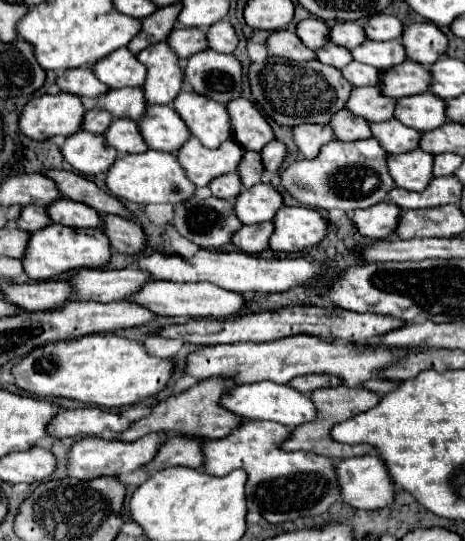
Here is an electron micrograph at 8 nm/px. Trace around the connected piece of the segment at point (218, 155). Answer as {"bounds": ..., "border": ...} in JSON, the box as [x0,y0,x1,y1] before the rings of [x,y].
{"bounds":[177,137,245,187],"border":[[[191,137],[177,153],[179,163],[187,171],[187,177],[197,187],[209,185],[209,181],[219,175],[237,171],[243,155],[245,149],[233,139],[227,139],[217,149],[207,149],[195,137]]]}

